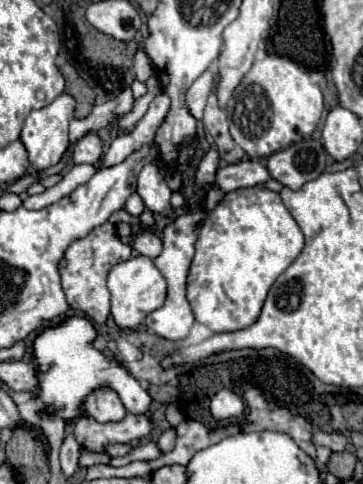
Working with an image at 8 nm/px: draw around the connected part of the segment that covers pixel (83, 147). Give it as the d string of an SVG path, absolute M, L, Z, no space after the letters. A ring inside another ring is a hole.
M85 134L73 146L73 162L75 164L97 164L103 156L103 144L97 134Z

